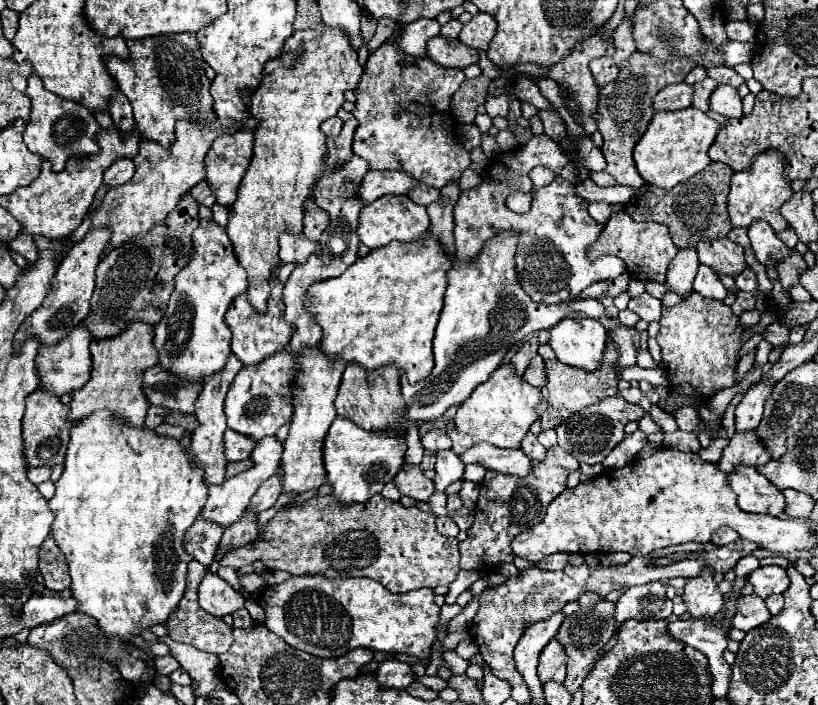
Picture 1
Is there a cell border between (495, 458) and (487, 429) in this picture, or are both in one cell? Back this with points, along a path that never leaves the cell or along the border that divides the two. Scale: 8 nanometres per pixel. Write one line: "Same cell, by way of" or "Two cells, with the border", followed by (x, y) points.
Two cells, with the border (459, 455), (465, 453), (465, 451), (473, 447), (473, 445), (482, 442), (487, 442), (488, 444), (500, 448), (521, 448)

